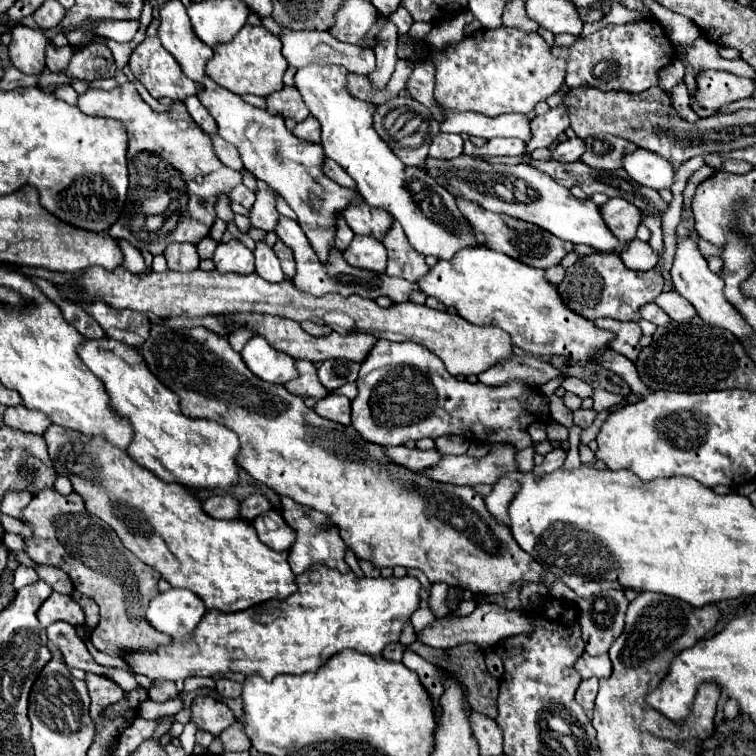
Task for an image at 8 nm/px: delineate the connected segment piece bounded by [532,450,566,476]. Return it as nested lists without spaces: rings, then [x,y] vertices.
[[[552,450],[550,454],[544,456],[544,462],[540,466],[534,466],[532,470],[534,470],[534,474],[544,476],[544,474],[550,474],[550,472],[562,468],[564,460],[566,460],[566,452],[564,450]]]

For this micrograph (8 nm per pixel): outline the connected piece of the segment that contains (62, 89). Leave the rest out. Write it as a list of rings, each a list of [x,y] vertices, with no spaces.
[[[70,85],[58,86],[58,88],[54,90],[53,94],[70,105],[77,104],[78,94]]]

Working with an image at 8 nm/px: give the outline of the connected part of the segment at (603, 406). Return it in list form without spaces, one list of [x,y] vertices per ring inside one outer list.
[[[596,390],[592,400],[594,400],[594,410],[596,412],[608,410],[612,404],[622,404],[624,402],[624,398],[620,398],[620,394],[612,394],[612,392],[604,392],[604,390]]]

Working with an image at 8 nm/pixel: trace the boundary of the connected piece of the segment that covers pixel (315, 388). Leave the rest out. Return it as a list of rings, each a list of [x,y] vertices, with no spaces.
[[[298,360],[296,368],[300,372],[300,376],[286,384],[288,392],[300,394],[302,398],[316,398],[316,400],[322,400],[328,396],[328,390],[324,390],[324,386],[320,384],[320,380],[316,376],[316,366],[312,362]]]

